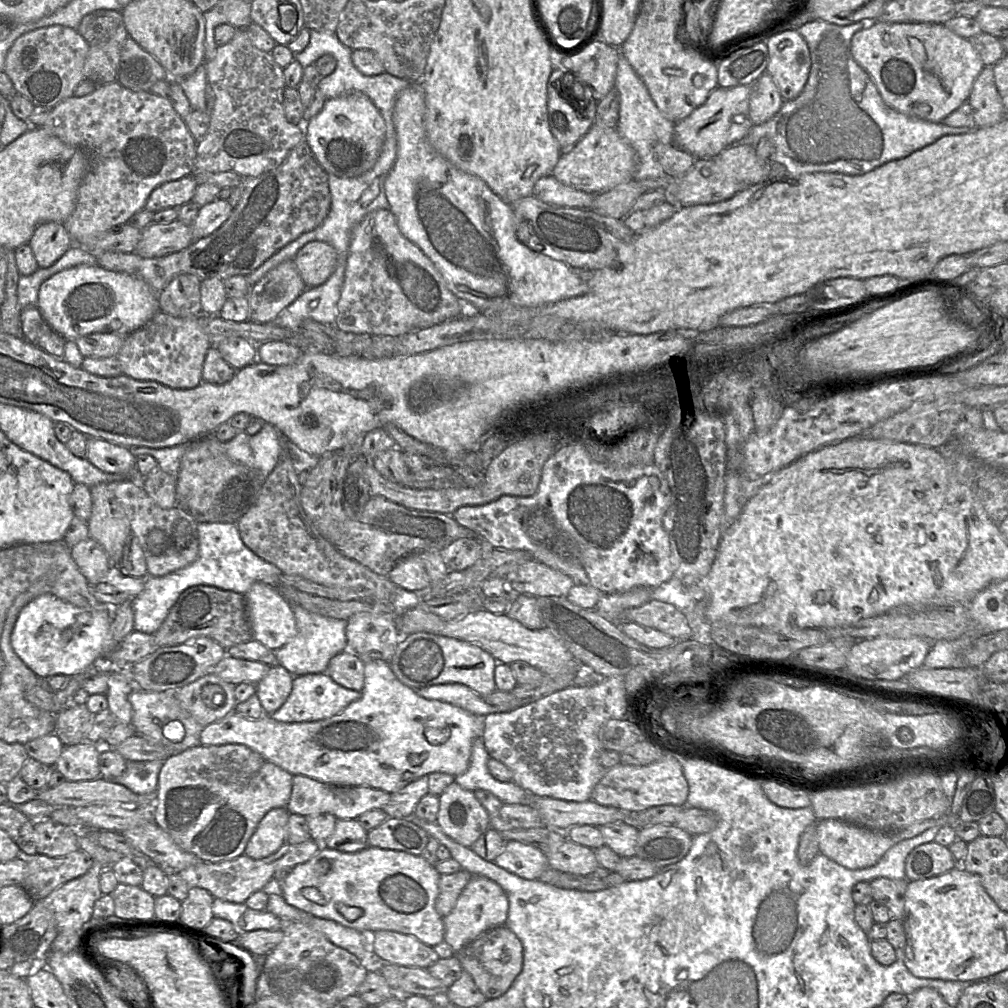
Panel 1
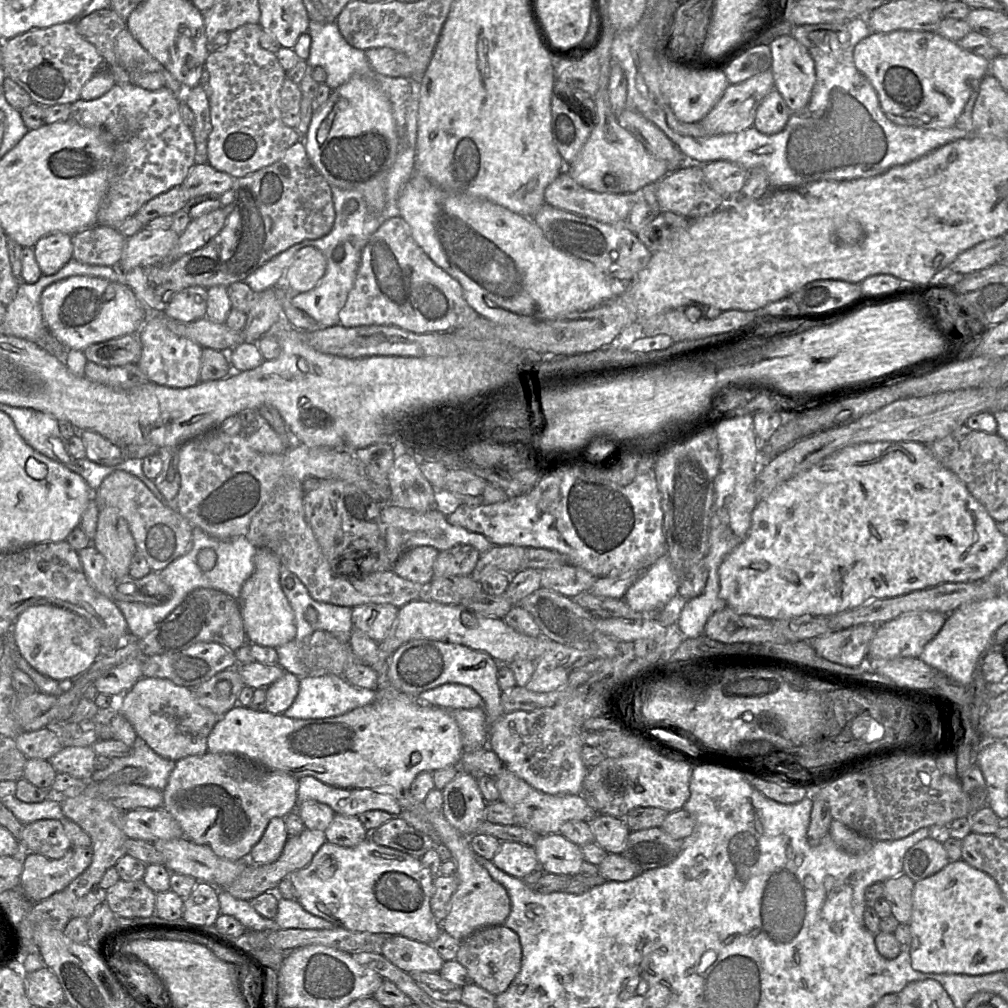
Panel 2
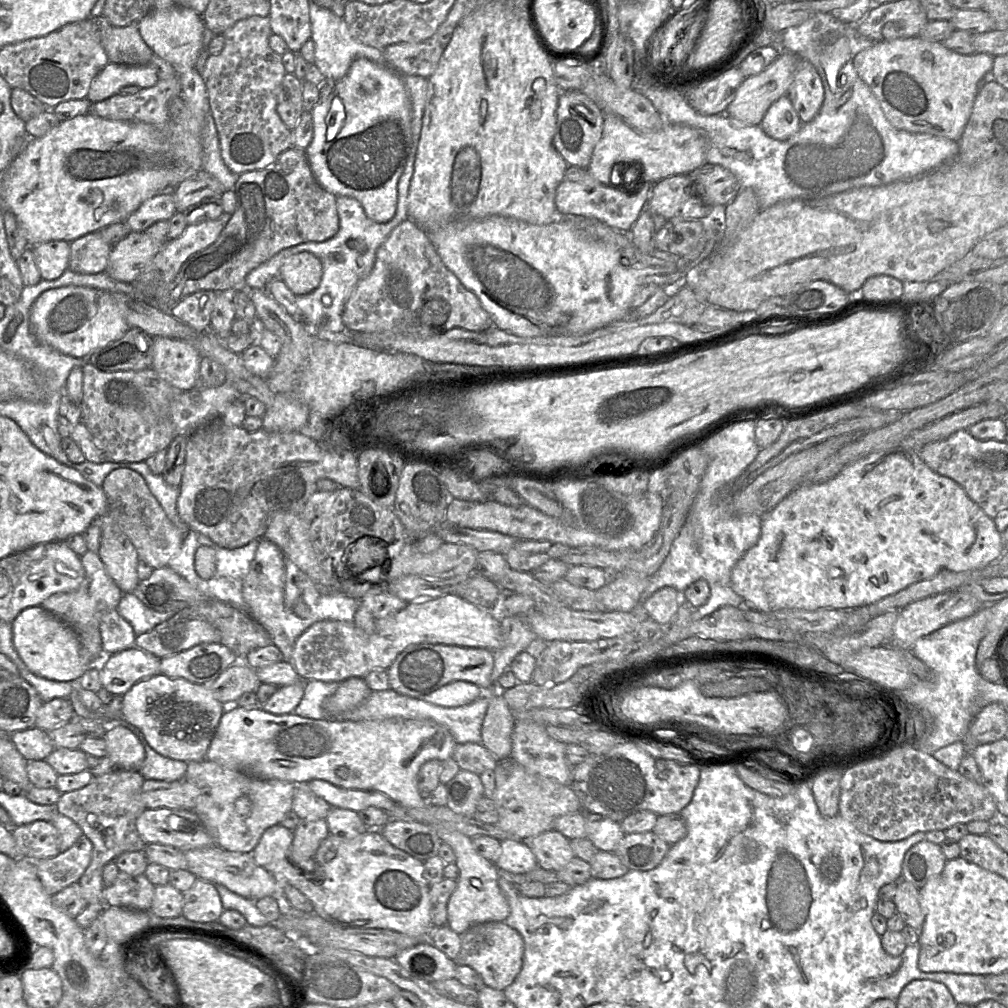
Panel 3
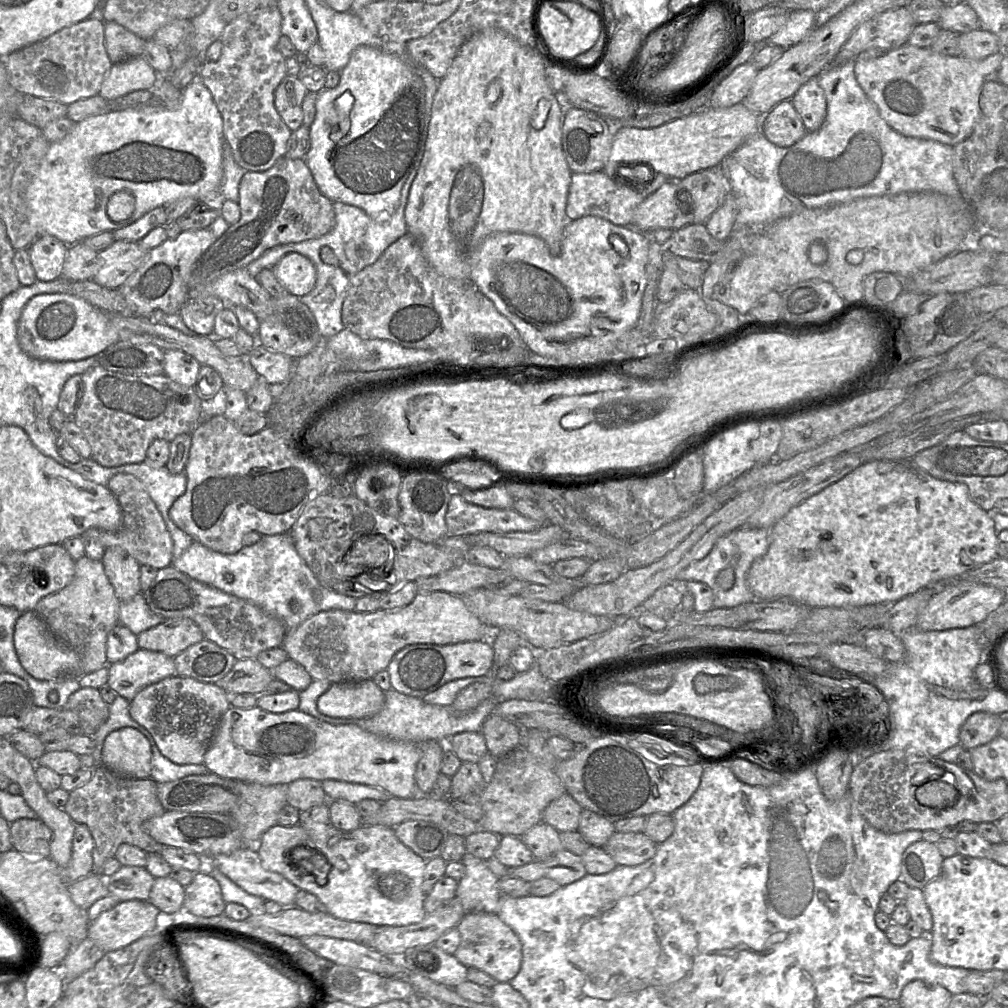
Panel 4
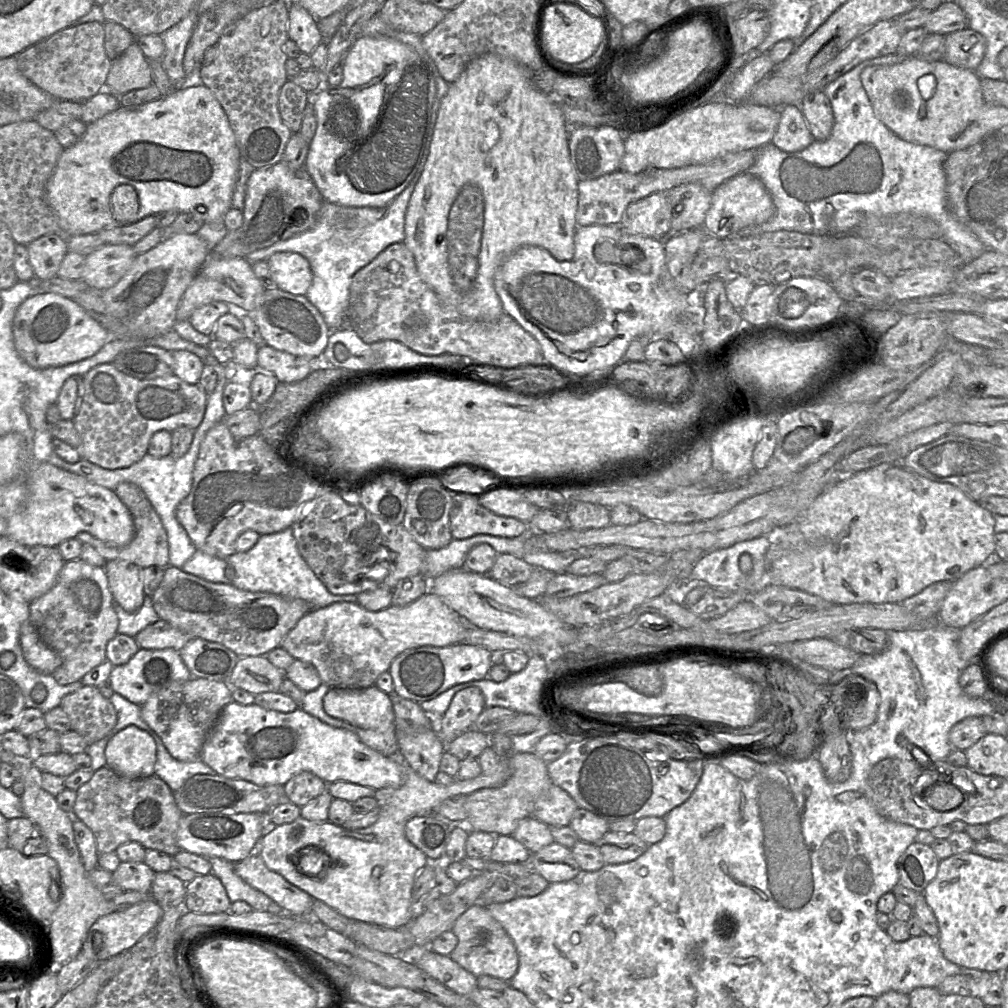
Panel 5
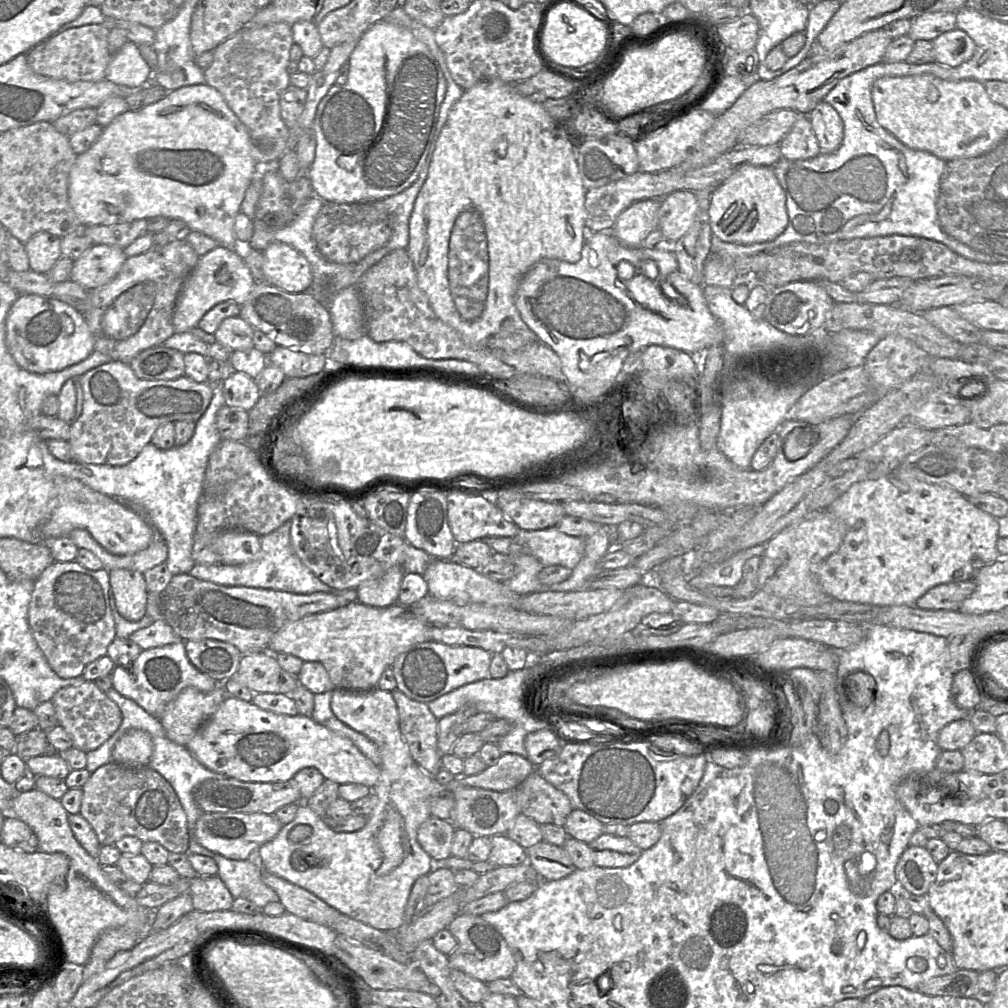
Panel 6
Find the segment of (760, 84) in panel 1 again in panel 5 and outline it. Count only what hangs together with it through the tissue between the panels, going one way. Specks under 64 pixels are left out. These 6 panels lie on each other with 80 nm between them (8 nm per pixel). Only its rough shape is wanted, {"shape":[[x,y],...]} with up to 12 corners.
{"shape":[[800,107],[777,109],[771,144],[798,152],[815,141]]}

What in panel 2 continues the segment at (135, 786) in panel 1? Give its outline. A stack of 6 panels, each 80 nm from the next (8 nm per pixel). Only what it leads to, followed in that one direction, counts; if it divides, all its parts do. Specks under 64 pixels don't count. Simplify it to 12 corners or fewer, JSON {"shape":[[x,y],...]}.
{"shape":[[136,735],[127,756],[111,758],[90,780],[103,781],[126,767],[134,784],[162,791],[175,762]]}

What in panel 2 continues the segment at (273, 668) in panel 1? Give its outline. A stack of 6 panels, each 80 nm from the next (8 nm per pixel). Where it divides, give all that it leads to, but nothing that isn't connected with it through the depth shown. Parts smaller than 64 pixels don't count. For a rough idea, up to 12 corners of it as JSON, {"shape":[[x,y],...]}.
{"shape":[[290,672],[266,688],[265,710],[283,714],[294,702],[300,678]]}

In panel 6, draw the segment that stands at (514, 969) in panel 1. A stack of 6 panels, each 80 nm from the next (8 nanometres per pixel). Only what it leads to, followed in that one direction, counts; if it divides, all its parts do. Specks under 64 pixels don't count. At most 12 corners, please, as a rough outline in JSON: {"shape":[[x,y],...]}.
{"shape":[[460,913],[451,969],[483,983],[510,978],[516,961],[502,935]]}

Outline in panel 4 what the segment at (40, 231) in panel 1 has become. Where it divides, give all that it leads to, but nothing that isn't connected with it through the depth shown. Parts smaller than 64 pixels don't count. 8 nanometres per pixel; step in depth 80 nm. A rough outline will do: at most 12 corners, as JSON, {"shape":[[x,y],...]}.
{"shape":[[40,235],[29,247],[36,278],[62,277],[69,246]]}

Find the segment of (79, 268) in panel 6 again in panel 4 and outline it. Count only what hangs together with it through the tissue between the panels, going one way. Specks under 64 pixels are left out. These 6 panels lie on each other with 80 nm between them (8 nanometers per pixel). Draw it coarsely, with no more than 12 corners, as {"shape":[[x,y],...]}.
{"shape":[[115,241],[98,252],[92,280],[118,288],[146,252],[138,242]]}

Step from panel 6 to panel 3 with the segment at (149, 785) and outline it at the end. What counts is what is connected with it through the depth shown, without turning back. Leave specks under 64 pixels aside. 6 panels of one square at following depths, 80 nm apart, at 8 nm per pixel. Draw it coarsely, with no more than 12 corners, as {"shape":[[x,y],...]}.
{"shape":[[138,770],[98,776],[57,811],[93,845],[78,884],[102,902],[104,866],[148,845]]}

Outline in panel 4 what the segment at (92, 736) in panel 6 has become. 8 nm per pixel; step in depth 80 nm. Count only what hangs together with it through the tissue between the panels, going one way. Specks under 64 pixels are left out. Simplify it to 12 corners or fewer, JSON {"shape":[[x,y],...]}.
{"shape":[[80,688],[66,708],[92,737],[109,717],[99,690]]}

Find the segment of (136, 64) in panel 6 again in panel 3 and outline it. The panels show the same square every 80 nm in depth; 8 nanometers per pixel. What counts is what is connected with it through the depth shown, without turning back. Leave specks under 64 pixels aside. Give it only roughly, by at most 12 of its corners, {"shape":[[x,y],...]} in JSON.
{"shape":[[109,62],[92,80],[86,99],[95,103],[126,86],[151,88],[150,65]]}

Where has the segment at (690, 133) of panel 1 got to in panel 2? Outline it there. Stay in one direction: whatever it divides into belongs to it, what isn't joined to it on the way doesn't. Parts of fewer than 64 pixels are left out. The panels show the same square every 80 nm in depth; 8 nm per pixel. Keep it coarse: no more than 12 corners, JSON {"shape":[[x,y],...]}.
{"shape":[[770,69],[730,84],[700,125],[707,136],[746,130],[773,89]]}

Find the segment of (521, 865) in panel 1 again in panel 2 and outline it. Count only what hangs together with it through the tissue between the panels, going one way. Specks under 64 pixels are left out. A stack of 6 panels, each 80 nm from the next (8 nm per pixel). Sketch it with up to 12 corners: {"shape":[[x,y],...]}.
{"shape":[[501,842],[491,862],[519,879],[539,868],[534,847]]}

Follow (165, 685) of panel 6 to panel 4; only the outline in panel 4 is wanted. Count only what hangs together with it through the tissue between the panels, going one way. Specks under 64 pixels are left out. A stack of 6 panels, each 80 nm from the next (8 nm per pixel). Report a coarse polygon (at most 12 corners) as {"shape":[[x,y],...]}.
{"shape":[[138,649],[108,664],[107,684],[128,701],[176,676],[174,657]]}

